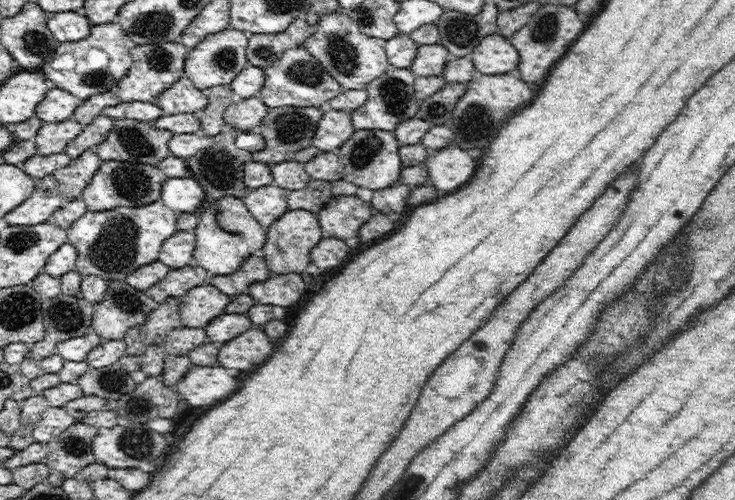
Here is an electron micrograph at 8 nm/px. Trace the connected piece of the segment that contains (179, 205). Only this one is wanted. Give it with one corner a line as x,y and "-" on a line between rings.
192,176
168,178
162,185
161,201
178,216
182,213
198,214
205,207
203,188

